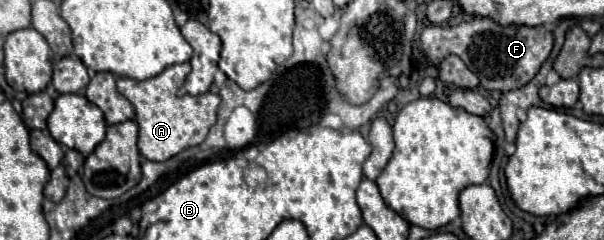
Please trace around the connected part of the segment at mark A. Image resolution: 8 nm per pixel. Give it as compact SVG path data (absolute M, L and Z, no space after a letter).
M174 64L166 68L162 74L150 78L150 80L132 80L132 78L116 78L118 92L128 98L136 110L136 122L138 122L138 148L140 154L154 162L170 160L172 156L180 154L182 150L200 144L210 126L216 122L216 110L218 110L218 94L206 92L200 96L178 96L178 88L184 84L184 78L190 72L190 64Z

